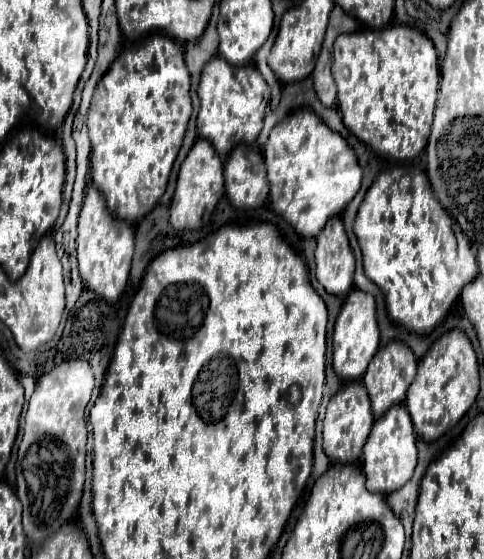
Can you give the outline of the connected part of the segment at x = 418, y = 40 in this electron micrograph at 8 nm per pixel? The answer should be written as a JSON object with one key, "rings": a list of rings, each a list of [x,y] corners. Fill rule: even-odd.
{"rings":[[[387,25],[383,29],[359,29],[349,35],[339,35],[333,45],[333,79],[343,123],[359,141],[371,145],[373,151],[395,159],[413,159],[421,153],[431,131],[439,89],[437,51],[425,33],[405,25]]]}

